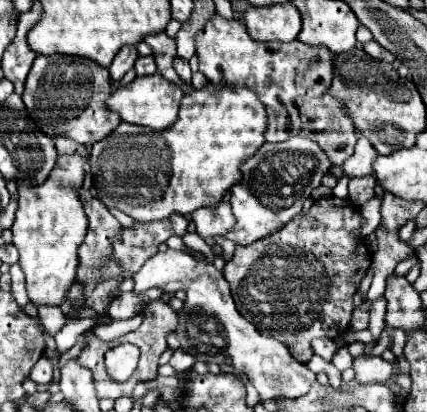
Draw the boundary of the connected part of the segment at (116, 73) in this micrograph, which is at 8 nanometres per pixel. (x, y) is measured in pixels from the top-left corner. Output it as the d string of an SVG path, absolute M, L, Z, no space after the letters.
M131 45L131 47L123 47L123 49L115 55L115 59L113 59L111 67L109 67L111 79L113 79L113 81L119 81L119 79L133 67L135 59L137 59L135 47L133 47L133 45Z

